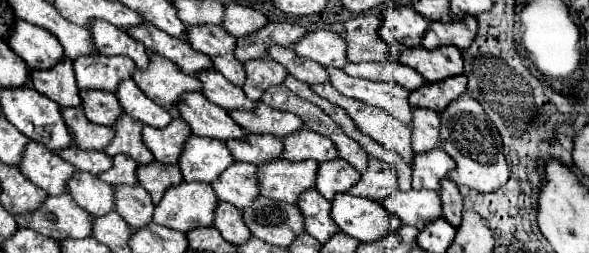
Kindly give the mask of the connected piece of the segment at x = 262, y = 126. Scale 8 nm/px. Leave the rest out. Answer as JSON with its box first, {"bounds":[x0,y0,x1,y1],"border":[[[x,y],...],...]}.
{"bounds":[228,102,302,138],"border":[[[256,102],[254,110],[228,110],[228,114],[246,132],[256,132],[256,134],[272,134],[284,138],[302,128],[302,120],[298,116],[274,110],[264,102]]]}

